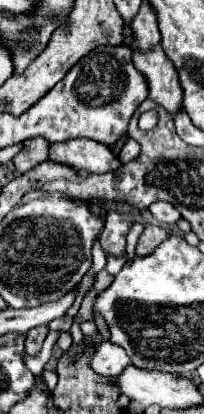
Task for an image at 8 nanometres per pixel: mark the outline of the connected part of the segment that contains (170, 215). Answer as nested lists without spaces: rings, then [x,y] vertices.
[[[154,202],[148,210],[152,212],[152,216],[154,216],[160,224],[176,224],[176,222],[182,218],[180,212],[178,212],[172,204],[168,204],[168,202]]]

